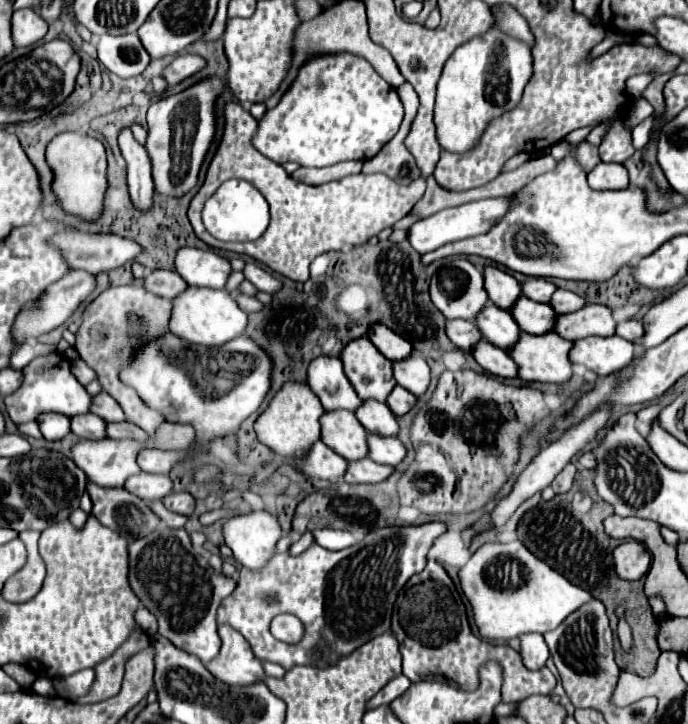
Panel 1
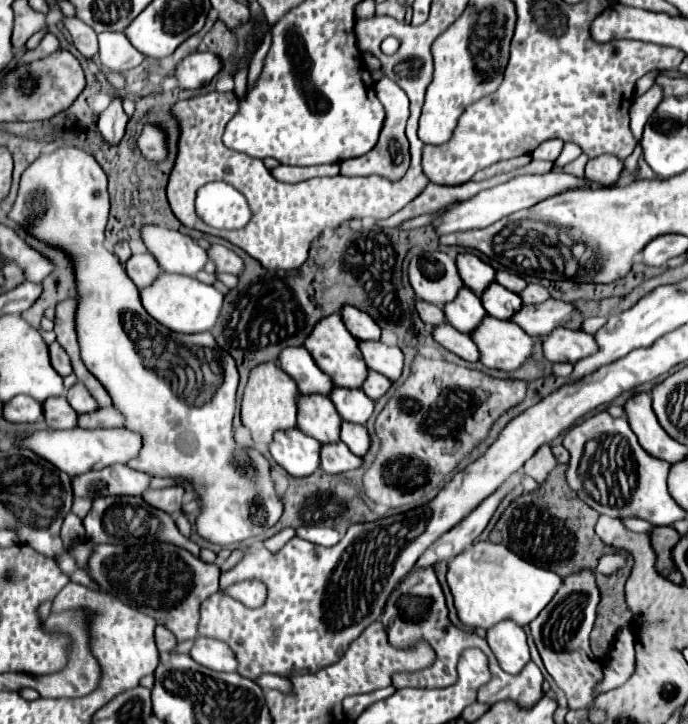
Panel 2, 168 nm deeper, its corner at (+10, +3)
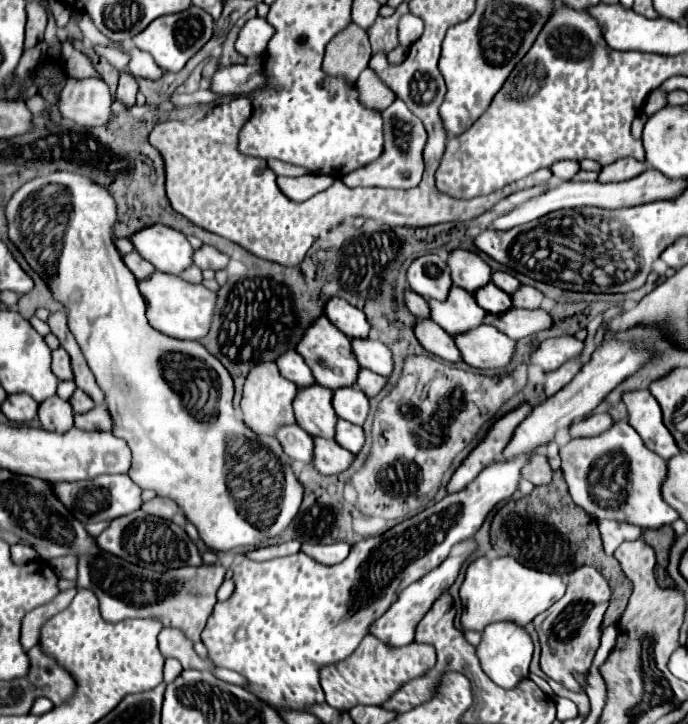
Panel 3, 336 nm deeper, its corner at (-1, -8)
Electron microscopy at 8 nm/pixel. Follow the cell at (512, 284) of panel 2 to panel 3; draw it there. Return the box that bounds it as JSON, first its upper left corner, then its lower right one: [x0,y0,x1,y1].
[492,271,520,295]

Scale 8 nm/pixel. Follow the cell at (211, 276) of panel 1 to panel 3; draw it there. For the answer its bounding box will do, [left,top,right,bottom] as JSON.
[130,225,192,275]

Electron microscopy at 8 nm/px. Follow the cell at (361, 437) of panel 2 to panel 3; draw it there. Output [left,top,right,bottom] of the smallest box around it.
[336,419,364,455]

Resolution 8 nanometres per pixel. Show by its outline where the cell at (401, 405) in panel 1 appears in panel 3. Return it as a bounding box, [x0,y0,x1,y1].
[358,369,386,397]

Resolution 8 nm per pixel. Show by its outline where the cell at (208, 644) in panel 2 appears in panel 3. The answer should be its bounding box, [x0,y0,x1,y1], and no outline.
[158,629,216,671]

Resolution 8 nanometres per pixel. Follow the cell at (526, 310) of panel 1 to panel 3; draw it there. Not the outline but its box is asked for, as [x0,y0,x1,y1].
[474,283,512,315]

